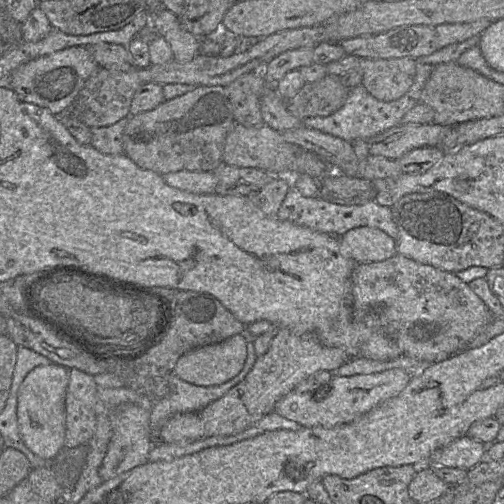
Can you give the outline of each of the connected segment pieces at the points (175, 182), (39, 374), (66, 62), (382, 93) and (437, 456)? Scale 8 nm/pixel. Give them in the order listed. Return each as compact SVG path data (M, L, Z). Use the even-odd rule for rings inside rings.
M180 170L164 174L162 178L171 187L199 195L215 193L217 185L213 171Z
M52 362L33 370L19 394L17 417L21 437L32 453L47 461L65 448L65 399L69 378L68 368Z
M73 46L19 66L12 75L11 89L23 101L45 108L60 118L98 68L91 46Z
M346 55L339 61L327 64L329 75L343 76L352 70L362 74L362 85L376 99L395 101L405 95L414 83L414 58L366 59Z
M463 436L434 450L426 464L469 470L485 458L487 447L481 441Z

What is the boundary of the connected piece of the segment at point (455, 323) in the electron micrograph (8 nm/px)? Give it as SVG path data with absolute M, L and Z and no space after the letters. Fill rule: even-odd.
M400 254L379 262L356 264L351 274L351 296L355 321L364 322L392 337L400 347L401 356L431 364L461 351L494 319L481 298L455 273L418 263Z

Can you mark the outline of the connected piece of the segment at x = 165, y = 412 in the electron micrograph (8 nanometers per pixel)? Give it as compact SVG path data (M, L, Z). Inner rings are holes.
M247 342L247 358L242 371L233 379L214 386L197 386L170 372L167 375L168 394L155 400L151 409L150 426L156 441L158 431L170 417L178 413L202 410L224 396L233 386L245 378L256 359L253 342Z

